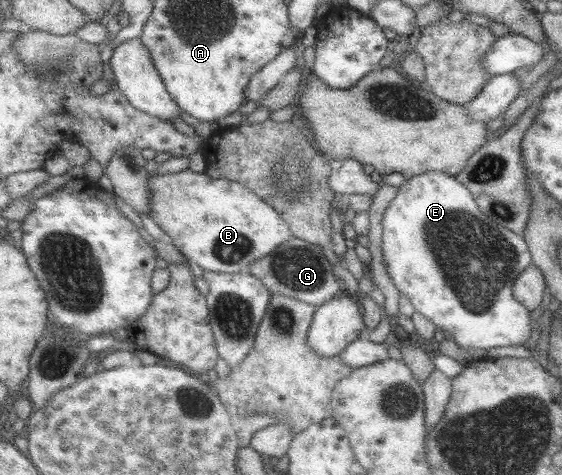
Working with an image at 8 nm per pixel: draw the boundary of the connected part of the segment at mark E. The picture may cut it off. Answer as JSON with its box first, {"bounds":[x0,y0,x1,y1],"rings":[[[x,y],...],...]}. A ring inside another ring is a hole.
{"bounds":[383,172,532,349],"rings":[[[428,172],[409,178],[387,208],[383,226],[383,255],[387,271],[399,293],[406,295],[417,312],[442,327],[462,347],[492,349],[522,345],[530,339],[530,310],[515,298],[515,281],[532,263],[530,246],[519,234],[498,227],[480,207],[475,193],[457,176]],[[482,215],[484,215],[484,281],[482,281]]]}

